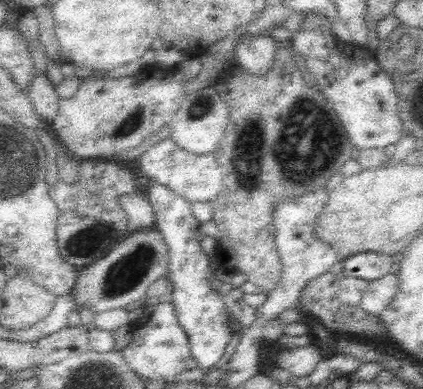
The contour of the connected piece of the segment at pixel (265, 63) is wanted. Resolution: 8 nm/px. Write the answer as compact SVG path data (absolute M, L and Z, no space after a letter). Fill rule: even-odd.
M254 34L251 40L245 41L238 46L234 45L235 53L238 53L239 65L245 72L251 73L251 75L268 75L274 61L276 61L276 42L270 36L260 36Z

